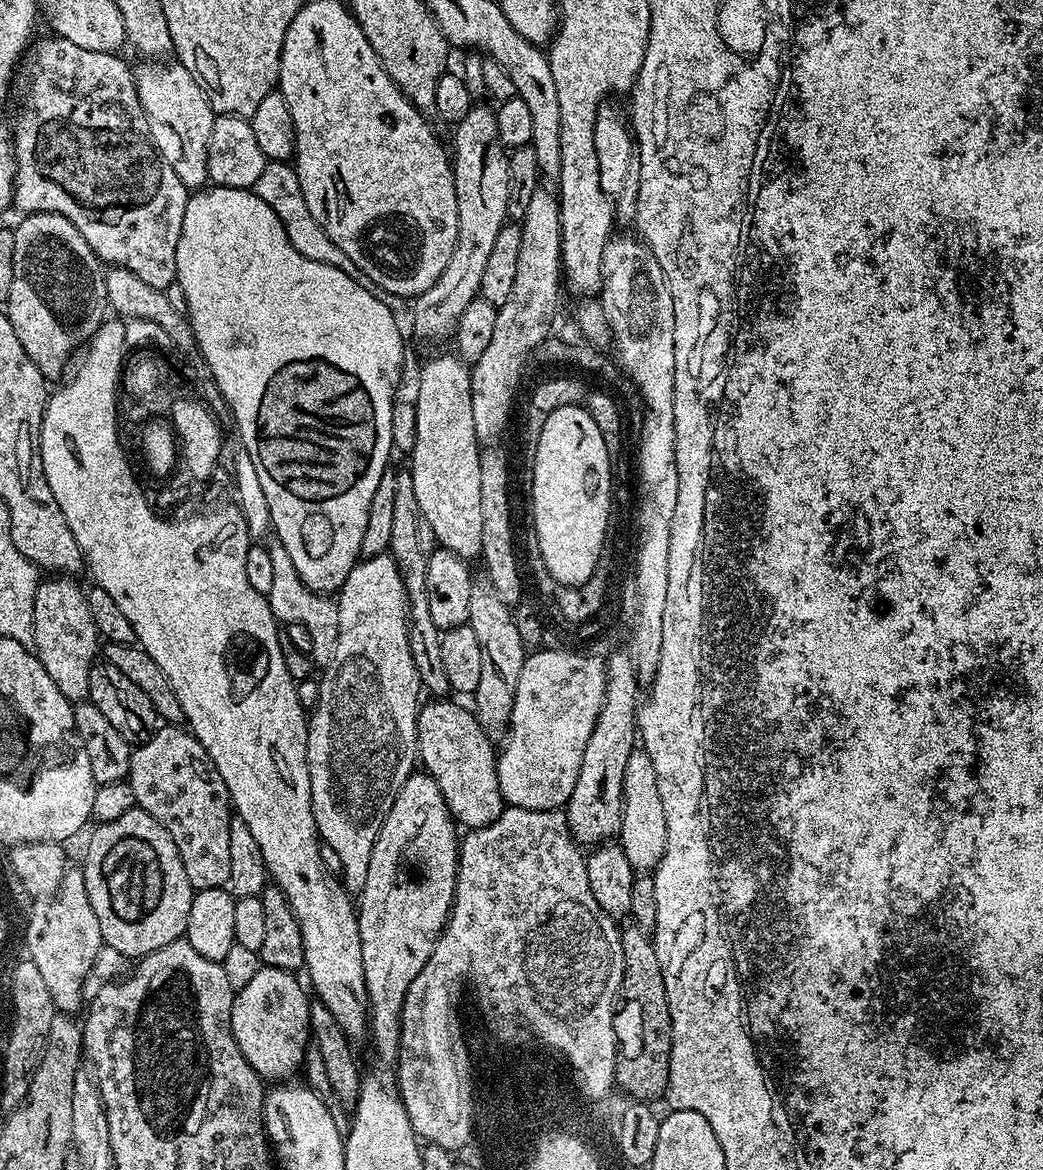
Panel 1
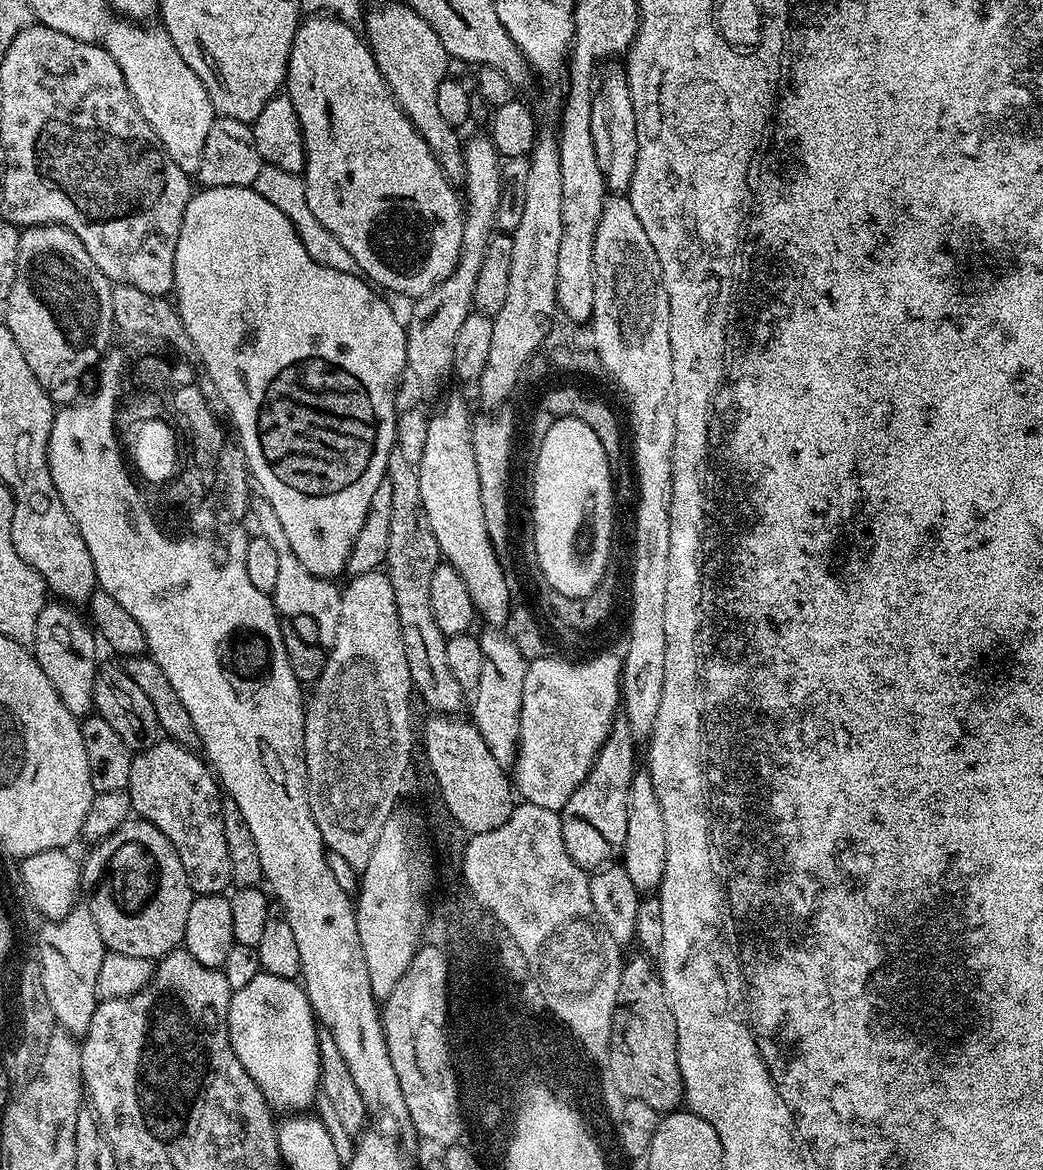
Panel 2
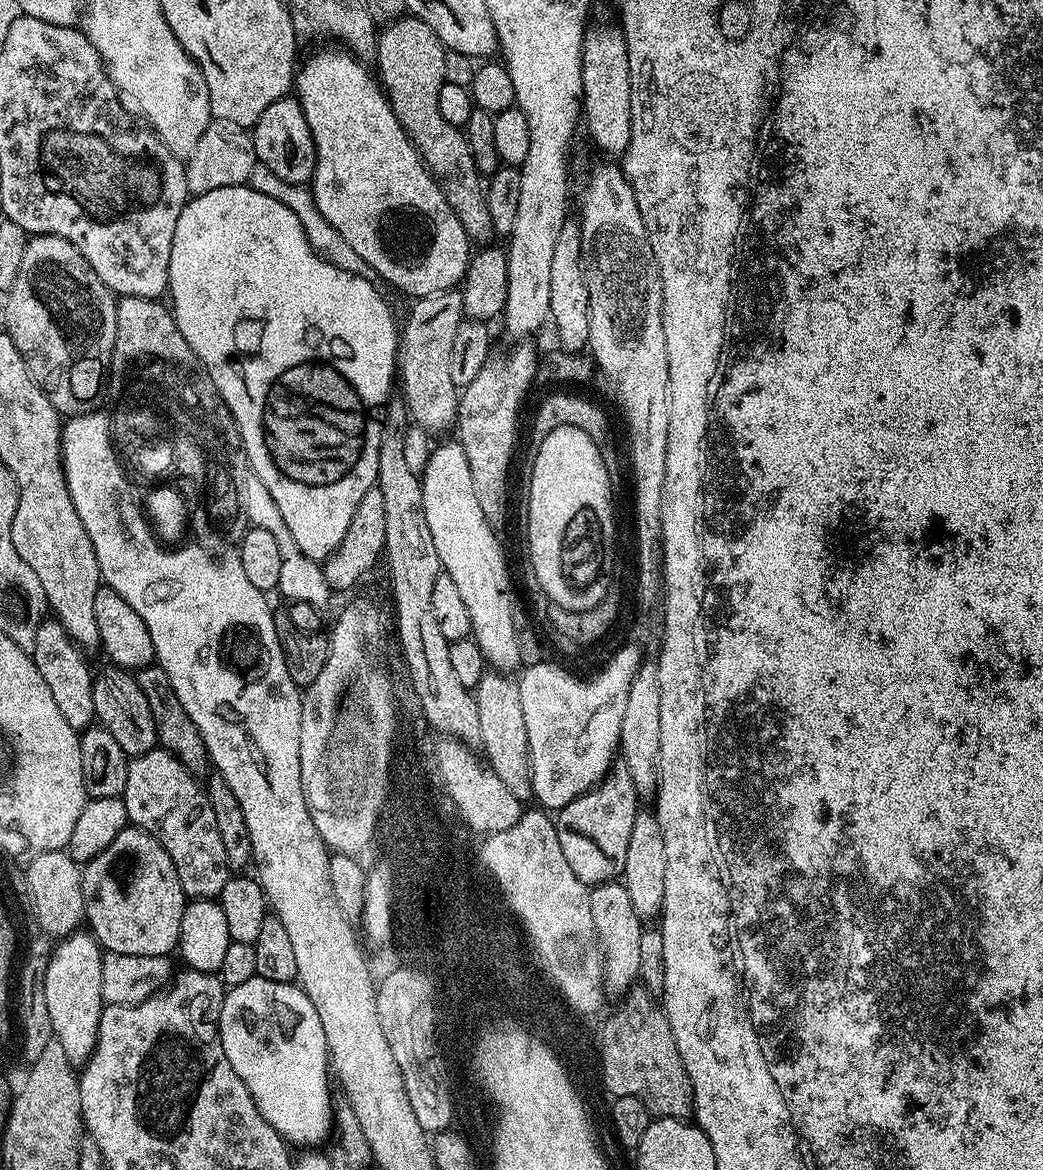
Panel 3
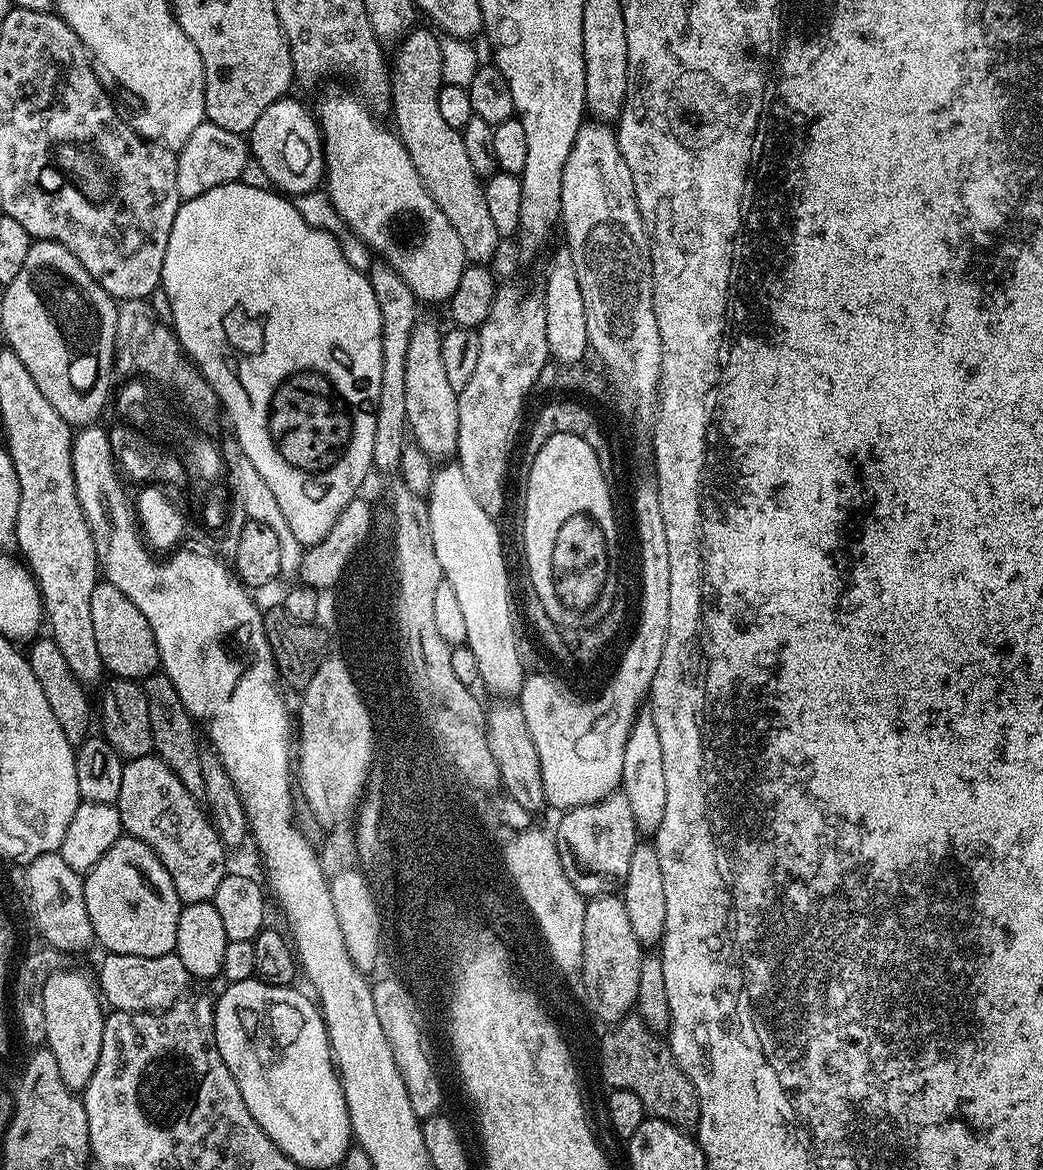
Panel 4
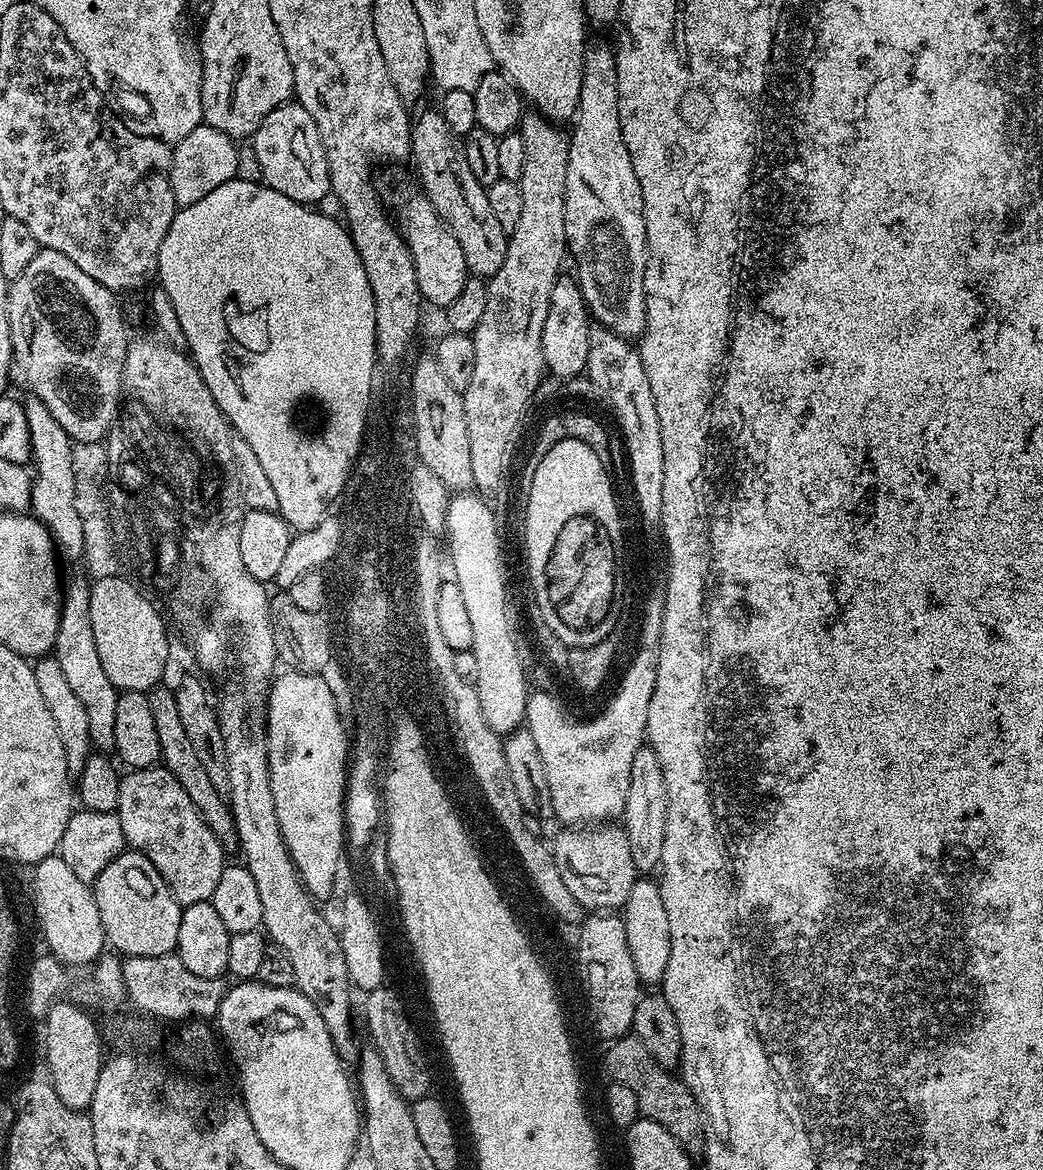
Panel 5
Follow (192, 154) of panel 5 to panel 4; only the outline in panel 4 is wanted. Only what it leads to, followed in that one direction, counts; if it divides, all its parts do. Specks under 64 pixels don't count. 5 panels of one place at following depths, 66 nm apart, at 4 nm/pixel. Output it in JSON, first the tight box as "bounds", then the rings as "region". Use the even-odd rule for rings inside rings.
{"bounds":[176,122,250,201],"region":[[[211,122],[200,124],[198,130],[186,138],[186,146],[176,152],[176,177],[181,201],[198,198],[198,194],[206,194],[206,190],[214,190],[214,186],[237,183],[242,166],[246,166],[249,159],[250,149],[241,133],[222,130],[222,126]]]}

